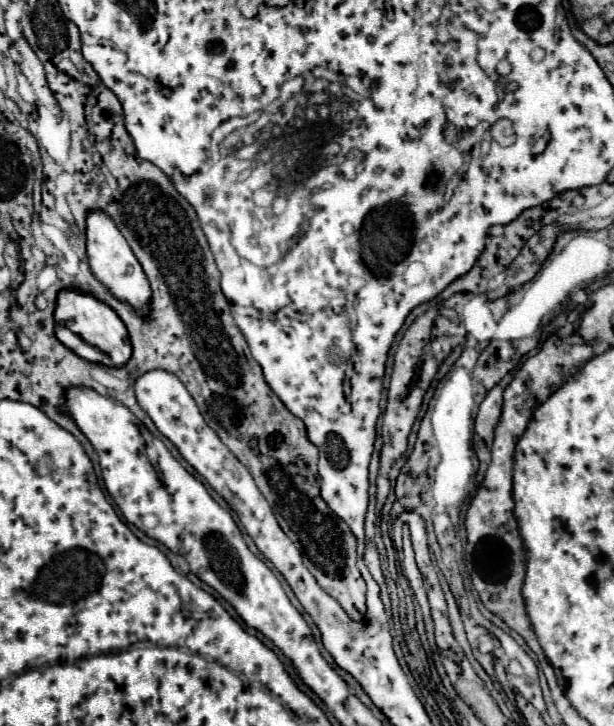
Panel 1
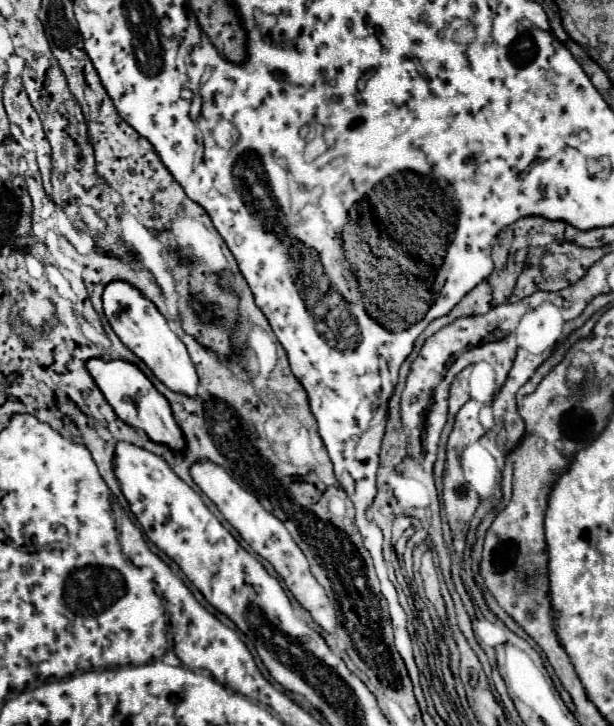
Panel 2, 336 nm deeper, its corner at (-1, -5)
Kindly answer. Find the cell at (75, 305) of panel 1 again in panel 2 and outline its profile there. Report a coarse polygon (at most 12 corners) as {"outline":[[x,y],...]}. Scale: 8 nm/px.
{"outline":[[136,365],[86,367],[126,425],[184,453],[166,397]]}

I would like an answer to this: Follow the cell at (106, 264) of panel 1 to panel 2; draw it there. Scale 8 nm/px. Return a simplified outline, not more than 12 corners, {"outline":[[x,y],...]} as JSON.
{"outline":[[126,281],[104,291],[120,341],[168,389],[196,397],[184,343]]}

